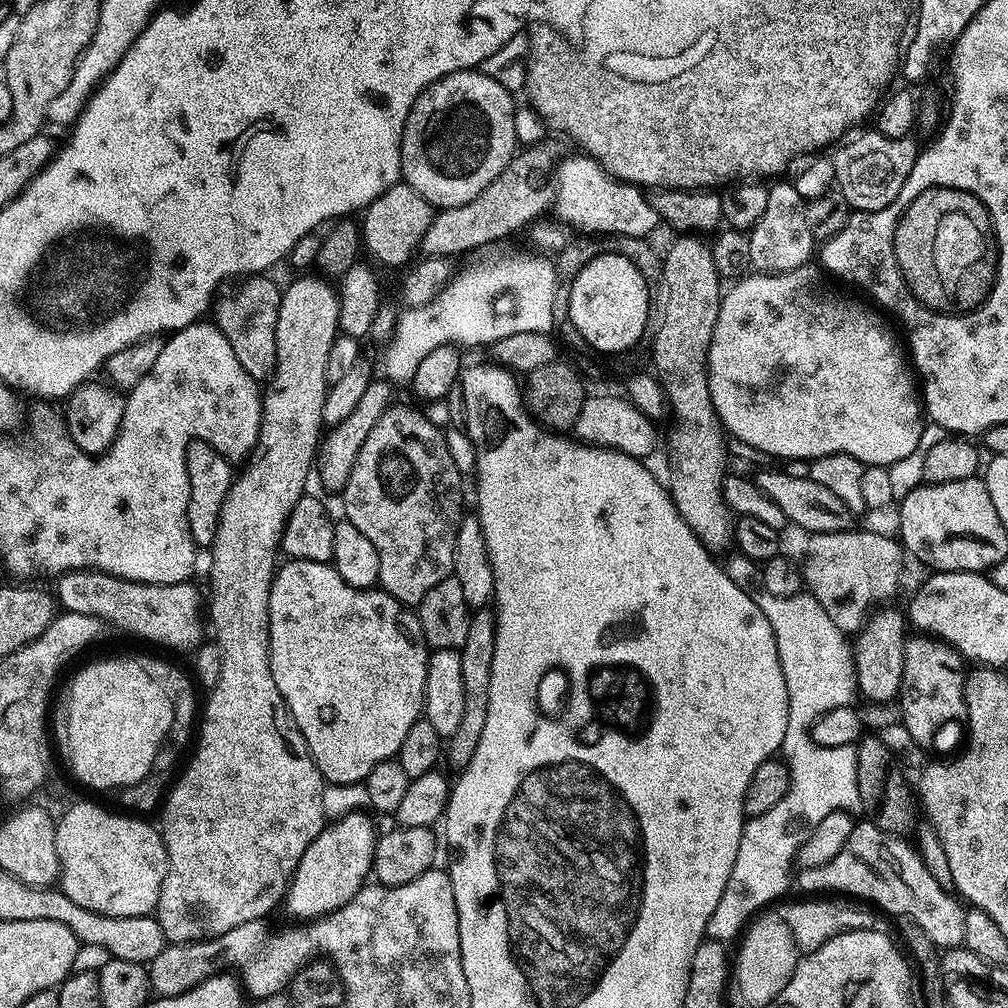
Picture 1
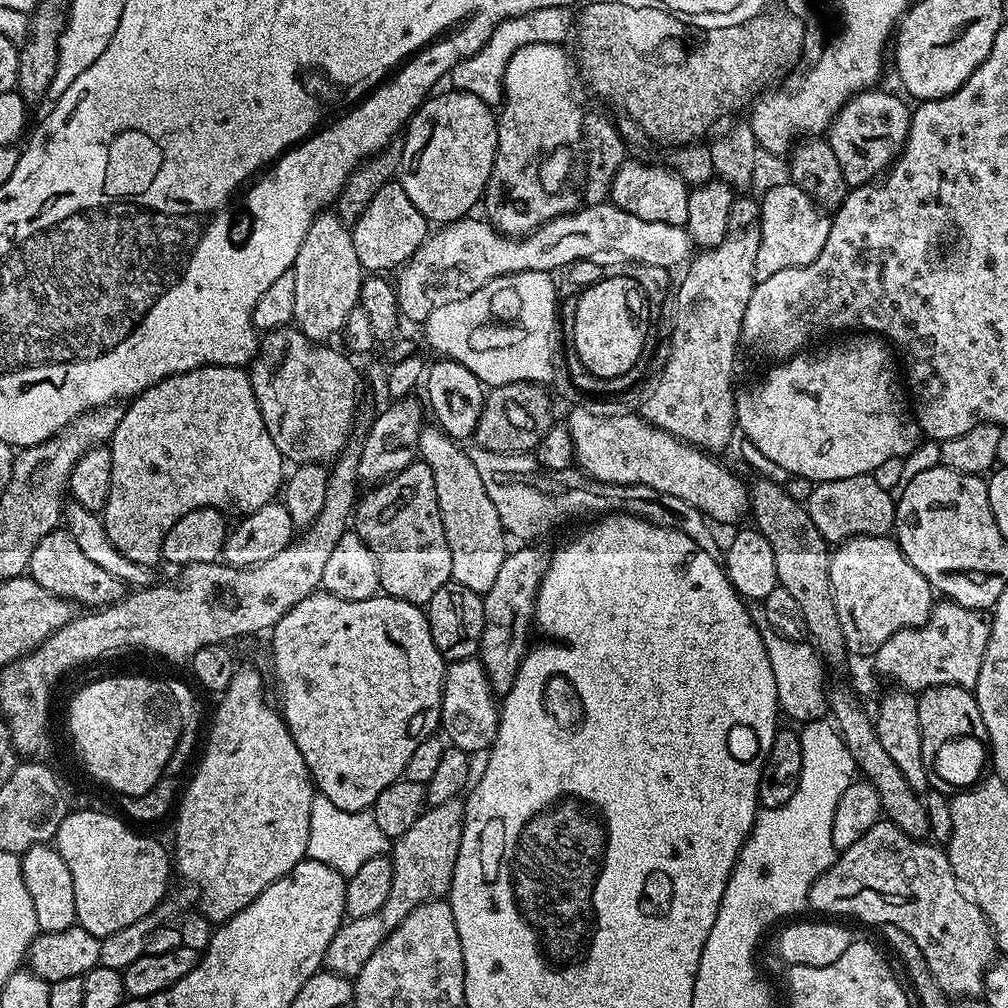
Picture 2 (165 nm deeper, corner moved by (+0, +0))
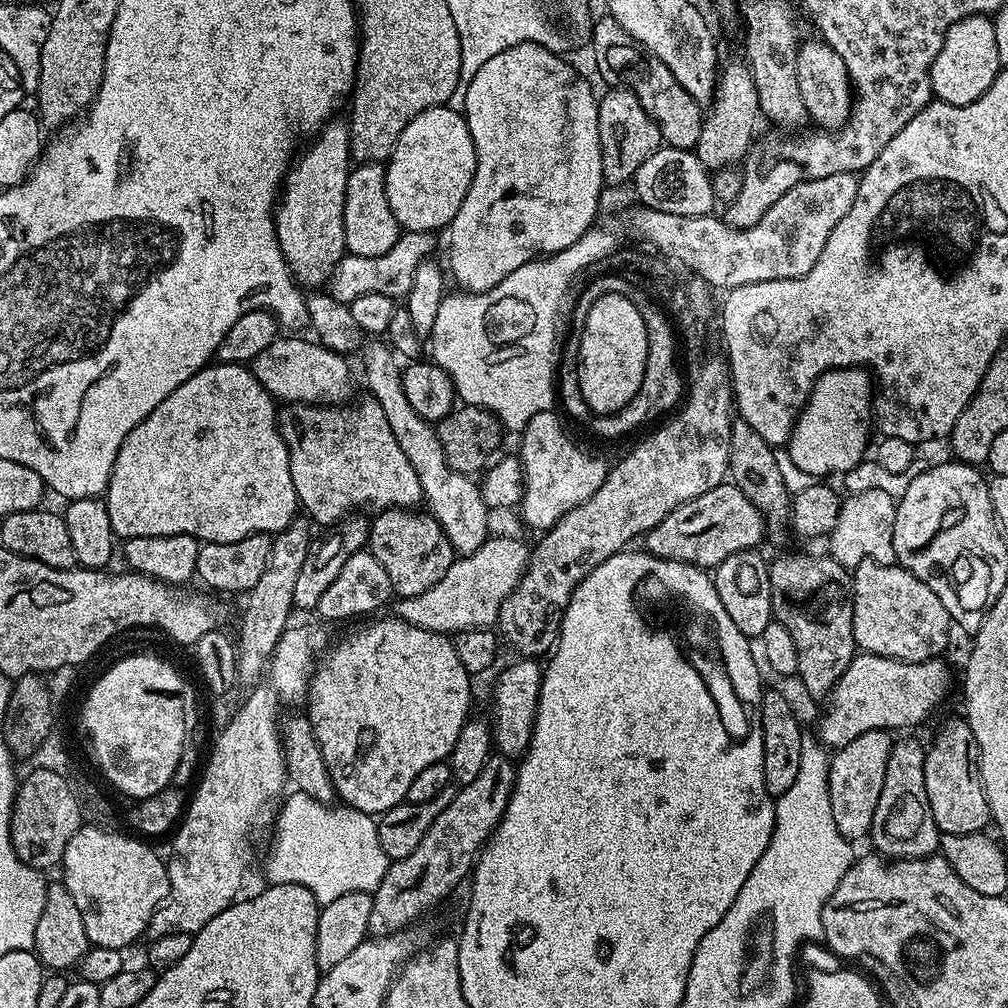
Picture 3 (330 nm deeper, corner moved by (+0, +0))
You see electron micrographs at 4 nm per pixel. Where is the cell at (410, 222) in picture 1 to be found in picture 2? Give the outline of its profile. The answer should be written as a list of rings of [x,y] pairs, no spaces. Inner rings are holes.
[[[393,182],[382,186],[382,190],[378,190],[378,194],[370,198],[370,206],[362,210],[350,231],[354,254],[358,254],[358,262],[364,267],[365,273],[384,274],[387,273],[387,268],[399,269],[424,245],[424,240],[430,235],[430,221],[420,213],[418,206],[414,206],[414,202],[410,202],[410,198],[406,198],[406,190],[402,190],[398,182]]]

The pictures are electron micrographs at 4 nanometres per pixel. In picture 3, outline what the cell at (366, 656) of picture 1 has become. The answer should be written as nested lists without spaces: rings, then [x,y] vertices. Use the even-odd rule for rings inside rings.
[[[380,618],[369,619],[367,622],[361,623],[364,624],[361,628],[346,633],[325,654],[324,661],[322,661],[322,656],[318,667],[312,673],[312,680],[308,683],[308,695],[306,697],[306,715],[314,730],[314,738],[318,738],[322,758],[326,758],[326,770],[336,788],[337,797],[347,807],[369,814],[379,814],[405,803],[410,790],[410,782],[414,782],[414,778],[418,778],[418,773],[426,770],[426,766],[447,761],[448,756],[454,750],[454,742],[458,742],[458,734],[462,734],[462,726],[470,719],[468,707],[472,704],[473,680],[473,677],[466,670],[466,666],[462,666],[462,661],[458,658],[455,643],[445,633],[422,630],[418,626],[399,618],[391,618],[392,620],[376,619]]]

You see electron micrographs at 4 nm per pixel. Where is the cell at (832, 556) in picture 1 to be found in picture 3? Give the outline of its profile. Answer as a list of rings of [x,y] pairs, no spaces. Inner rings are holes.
[[[867,560],[859,564],[851,573],[852,576],[852,633],[854,642],[860,652],[869,652],[875,656],[885,656],[906,662],[934,660],[948,644],[948,631],[953,631],[952,619],[948,616],[946,606],[938,602],[938,594],[926,586],[914,574],[896,564],[879,564]]]

